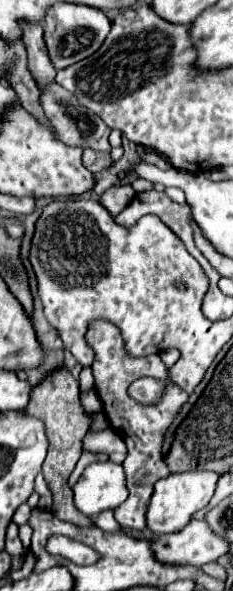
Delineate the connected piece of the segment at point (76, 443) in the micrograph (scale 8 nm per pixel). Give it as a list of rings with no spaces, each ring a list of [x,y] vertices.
[[[63,366],[53,370],[49,376],[45,376],[33,390],[31,390],[31,400],[25,408],[27,414],[33,414],[37,418],[41,418],[45,422],[47,428],[47,438],[49,438],[49,450],[47,450],[47,458],[43,462],[43,476],[53,492],[53,508],[51,512],[59,518],[59,520],[67,520],[79,526],[89,526],[91,518],[83,516],[79,510],[75,510],[73,504],[73,496],[71,496],[71,488],[67,484],[79,456],[81,456],[81,440],[83,436],[89,432],[91,428],[91,420],[93,414],[85,412],[79,400],[79,382],[77,378],[71,376],[71,372]]]

